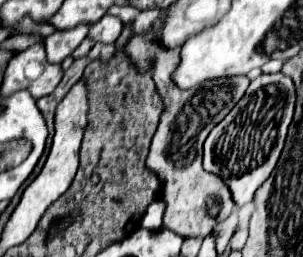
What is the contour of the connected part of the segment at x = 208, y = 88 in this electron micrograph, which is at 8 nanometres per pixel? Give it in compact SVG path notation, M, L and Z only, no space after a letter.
M134 36L124 46L126 56L136 66L138 72L152 72L156 90L164 102L164 112L160 114L158 130L152 138L150 152L146 158L146 166L156 172L162 182L162 200L166 202L163 215L163 226L179 234L183 238L200 237L204 239L214 230L214 226L226 220L232 212L234 200L230 196L228 186L216 174L208 174L202 168L202 144L210 130L232 110L232 106L244 96L250 80L246 76L236 78L218 78L204 82L202 88L178 90L170 82L170 72L176 68L180 60L180 50L158 48L154 38Z

